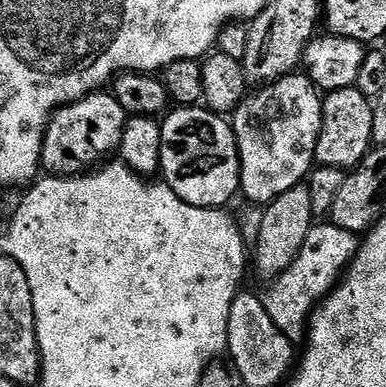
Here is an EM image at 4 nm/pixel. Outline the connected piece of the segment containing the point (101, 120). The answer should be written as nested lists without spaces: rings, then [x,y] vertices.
[[[108,90],[93,91],[53,112],[45,130],[41,166],[49,175],[79,175],[104,164],[118,150],[127,114]]]

